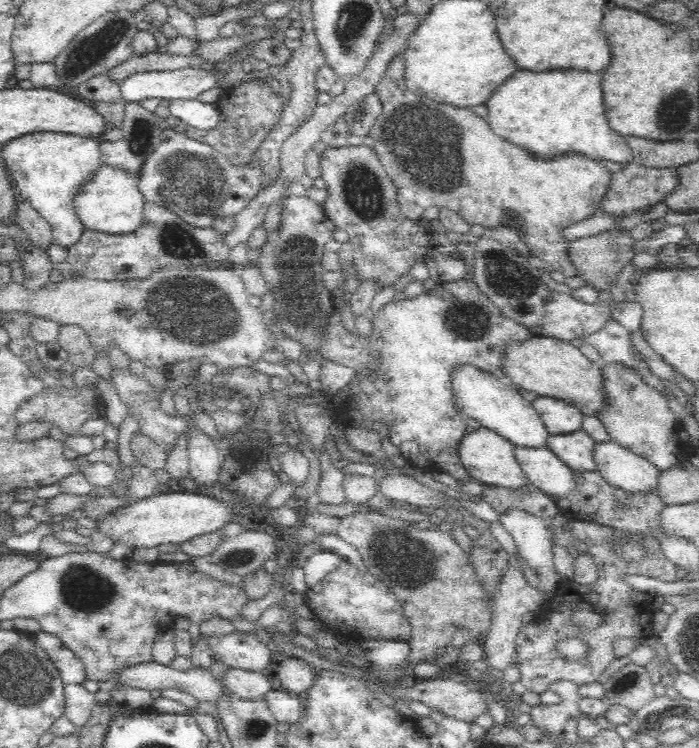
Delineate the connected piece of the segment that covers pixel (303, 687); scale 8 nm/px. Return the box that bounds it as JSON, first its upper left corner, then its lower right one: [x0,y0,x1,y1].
[272,657,313,693]

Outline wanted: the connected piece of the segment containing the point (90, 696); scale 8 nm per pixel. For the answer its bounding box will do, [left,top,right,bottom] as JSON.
[64,684,97,732]

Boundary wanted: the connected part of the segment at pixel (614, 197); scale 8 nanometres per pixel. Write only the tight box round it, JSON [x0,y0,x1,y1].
[601,161,682,215]

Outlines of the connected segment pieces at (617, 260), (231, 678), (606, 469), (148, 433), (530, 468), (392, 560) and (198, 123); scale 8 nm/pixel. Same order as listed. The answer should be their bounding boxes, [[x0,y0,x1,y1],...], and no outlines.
[[568,228,636,291],[219,668,273,702],[594,440,662,495],[111,372,187,454],[514,446,578,502],[336,510,498,665],[169,99,221,131]]

